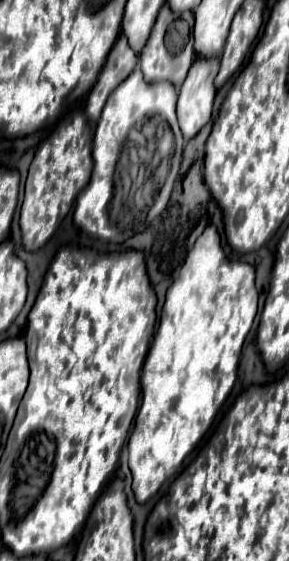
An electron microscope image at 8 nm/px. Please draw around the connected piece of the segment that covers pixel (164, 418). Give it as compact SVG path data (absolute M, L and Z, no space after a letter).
M209 225L189 251L179 277L167 291L159 329L141 371L143 399L129 439L129 469L133 473L133 493L137 503L149 501L149 497L155 495L159 487L177 473L185 457L199 445L213 425L219 409L235 385L239 355L257 315L257 299L259 293L255 289L255 269L245 262L227 259L219 245L215 227Z

